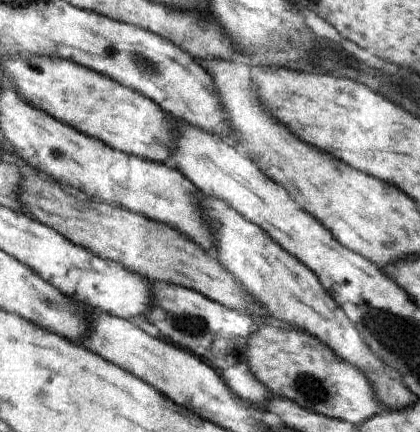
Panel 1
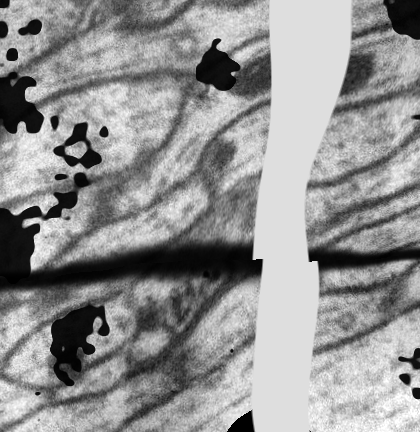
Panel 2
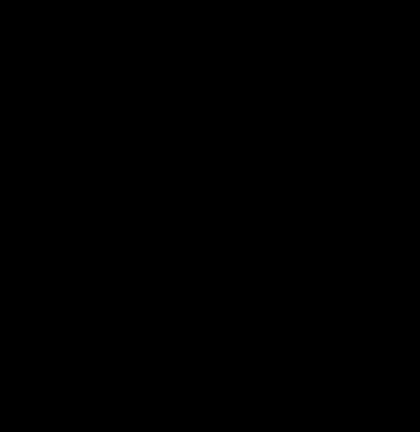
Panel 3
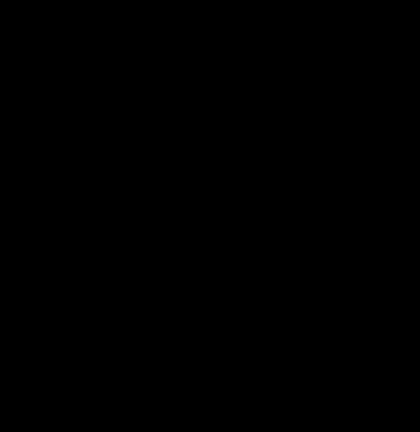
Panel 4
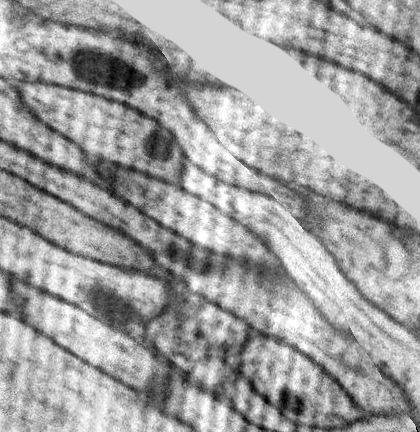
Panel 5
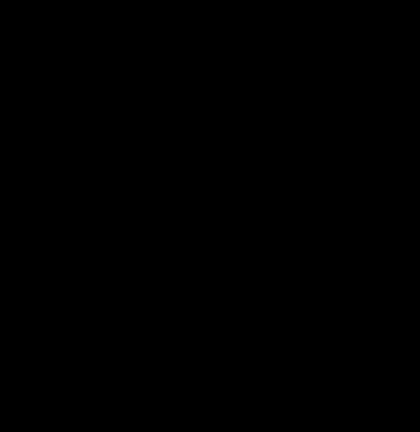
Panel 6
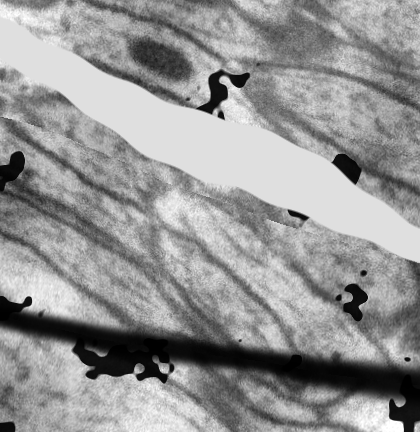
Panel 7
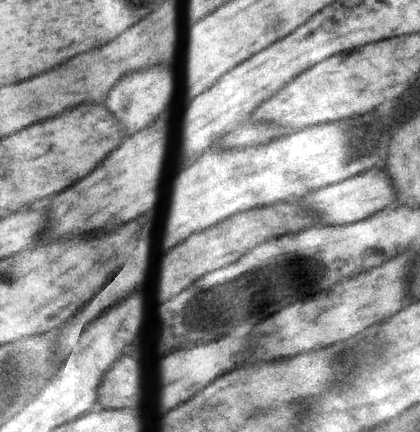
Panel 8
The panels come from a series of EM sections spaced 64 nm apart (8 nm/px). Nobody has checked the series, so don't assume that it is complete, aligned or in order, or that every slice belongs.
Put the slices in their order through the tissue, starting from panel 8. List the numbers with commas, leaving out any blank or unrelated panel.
8, 1, 7, 2, 5

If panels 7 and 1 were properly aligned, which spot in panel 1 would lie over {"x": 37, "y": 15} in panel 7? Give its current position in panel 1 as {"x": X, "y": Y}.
{"x": 15, "y": 14}

